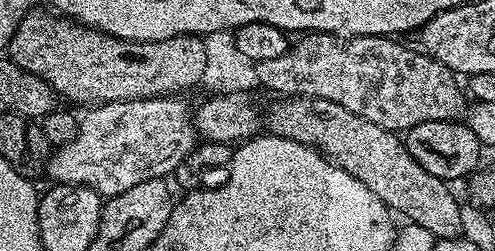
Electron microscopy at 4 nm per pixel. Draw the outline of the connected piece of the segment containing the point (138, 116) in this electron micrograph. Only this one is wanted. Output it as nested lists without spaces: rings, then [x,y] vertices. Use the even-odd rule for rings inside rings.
[[[179,96],[144,98],[126,102],[102,102],[86,109],[89,111],[85,118],[83,114],[80,119],[75,140],[71,140],[71,144],[56,147],[50,153],[48,177],[53,177],[54,183],[63,186],[86,186],[106,199],[115,197],[119,192],[127,192],[127,188],[135,188],[135,184],[143,184],[143,180],[168,179],[199,145],[191,106],[183,100]]]

